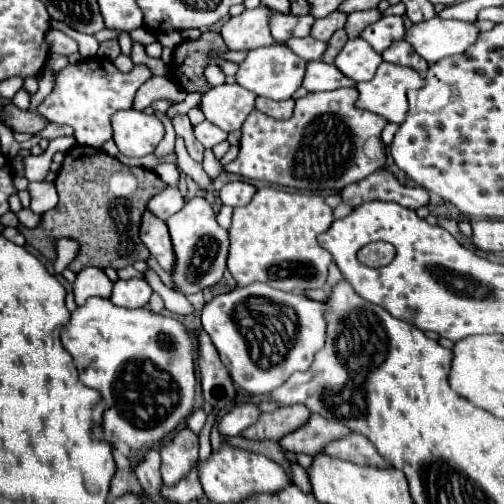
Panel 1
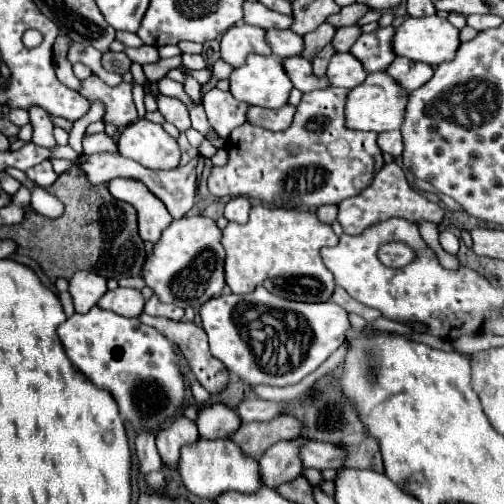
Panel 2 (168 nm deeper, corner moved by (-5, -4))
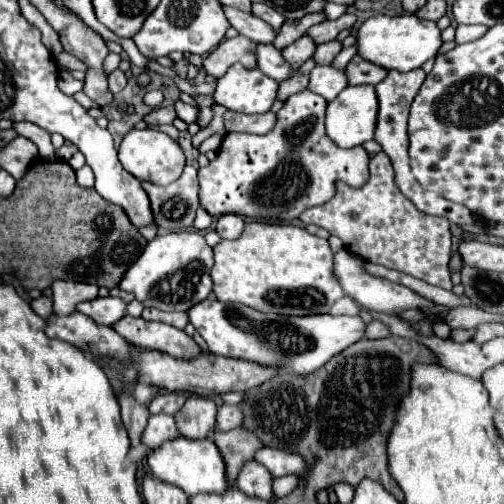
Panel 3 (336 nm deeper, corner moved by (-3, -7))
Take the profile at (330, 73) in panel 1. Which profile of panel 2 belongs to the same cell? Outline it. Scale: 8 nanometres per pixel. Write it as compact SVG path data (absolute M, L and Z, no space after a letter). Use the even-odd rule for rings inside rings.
M289 57L283 61L283 67L285 67L289 79L293 81L293 85L303 93L331 87L331 83L327 83L325 75L315 77L315 73L311 69L311 61L307 61L305 57Z

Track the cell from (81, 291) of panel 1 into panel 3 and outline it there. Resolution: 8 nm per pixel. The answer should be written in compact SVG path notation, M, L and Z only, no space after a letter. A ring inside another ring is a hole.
M57 280L51 284L53 290L53 314L67 316L75 312L75 306L83 300L97 298L97 286L73 280Z

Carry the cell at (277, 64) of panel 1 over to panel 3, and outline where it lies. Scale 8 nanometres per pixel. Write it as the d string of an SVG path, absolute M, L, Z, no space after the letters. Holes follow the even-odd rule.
M235 64L217 80L213 100L233 112L261 114L269 112L275 102L277 86L279 84L259 68L247 70L241 64Z

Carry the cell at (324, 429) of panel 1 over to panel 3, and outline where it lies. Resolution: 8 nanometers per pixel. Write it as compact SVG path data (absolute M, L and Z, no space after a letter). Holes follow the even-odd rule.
M249 460L249 464L243 464L235 486L247 496L261 498L261 500L273 500L275 496L273 496L271 482L273 482L273 476L267 472L267 468L263 468L255 460Z

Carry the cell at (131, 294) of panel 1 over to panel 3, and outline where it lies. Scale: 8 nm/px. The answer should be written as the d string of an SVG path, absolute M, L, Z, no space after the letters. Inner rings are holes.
M95 298L89 302L81 302L77 304L77 312L89 316L95 324L101 326L113 326L117 320L121 320L125 316L125 308L127 304L121 298Z

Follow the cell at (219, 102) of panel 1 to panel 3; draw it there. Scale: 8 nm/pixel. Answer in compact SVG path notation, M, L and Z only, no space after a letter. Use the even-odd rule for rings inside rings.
M213 104L214 116L213 120L209 123L206 128L201 128L193 138L191 138L191 142L193 142L193 148L199 148L201 146L201 142L205 140L205 138L209 138L211 134L220 134L225 136L225 126L223 116L225 114L225 108L223 106L217 106L217 104Z

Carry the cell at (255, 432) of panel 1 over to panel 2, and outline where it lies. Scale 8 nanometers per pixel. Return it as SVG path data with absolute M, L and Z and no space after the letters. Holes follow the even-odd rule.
M279 415L277 419L273 419L269 423L241 425L241 429L229 437L233 443L237 443L241 447L241 451L245 455L259 459L273 443L299 437L301 429L303 429L303 423L299 419L295 419L293 415Z

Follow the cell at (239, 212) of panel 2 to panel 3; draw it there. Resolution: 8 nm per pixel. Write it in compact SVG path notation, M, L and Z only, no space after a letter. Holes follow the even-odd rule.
M227 214L227 216L221 216L215 224L215 232L223 238L223 240L235 240L241 236L243 232L243 226L245 226L245 220L241 216L233 216L233 214Z

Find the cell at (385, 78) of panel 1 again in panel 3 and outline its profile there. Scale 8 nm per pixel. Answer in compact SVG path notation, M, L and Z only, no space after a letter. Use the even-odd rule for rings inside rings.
M347 86L335 100L327 104L325 112L325 128L327 136L339 148L355 148L373 140L377 124L377 94L373 86Z

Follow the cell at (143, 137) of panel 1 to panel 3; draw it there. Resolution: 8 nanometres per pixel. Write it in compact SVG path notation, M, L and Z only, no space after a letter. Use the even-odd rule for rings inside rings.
M143 128L143 130L129 130L119 146L119 160L123 168L133 174L139 180L147 180L159 186L167 186L173 180L177 180L185 166L185 154L181 146L167 134L155 130L155 128Z

